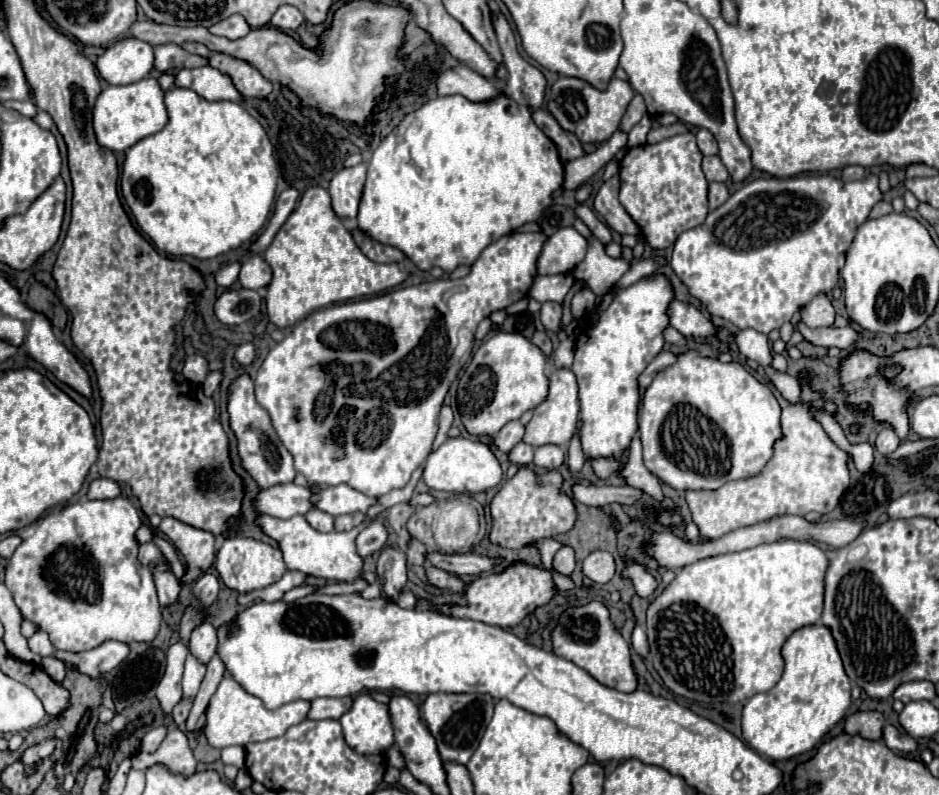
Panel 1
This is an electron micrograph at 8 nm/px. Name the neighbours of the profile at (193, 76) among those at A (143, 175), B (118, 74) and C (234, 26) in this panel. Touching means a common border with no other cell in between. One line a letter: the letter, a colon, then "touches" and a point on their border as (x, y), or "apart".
A: touches (208, 99)
B: apart
C: apart

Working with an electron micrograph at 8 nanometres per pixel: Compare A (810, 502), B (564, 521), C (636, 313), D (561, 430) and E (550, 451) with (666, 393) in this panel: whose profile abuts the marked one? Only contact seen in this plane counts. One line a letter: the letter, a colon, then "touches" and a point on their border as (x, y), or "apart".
A: touches (750, 475)
B: apart
C: touches (638, 414)
D: apart
E: apart

